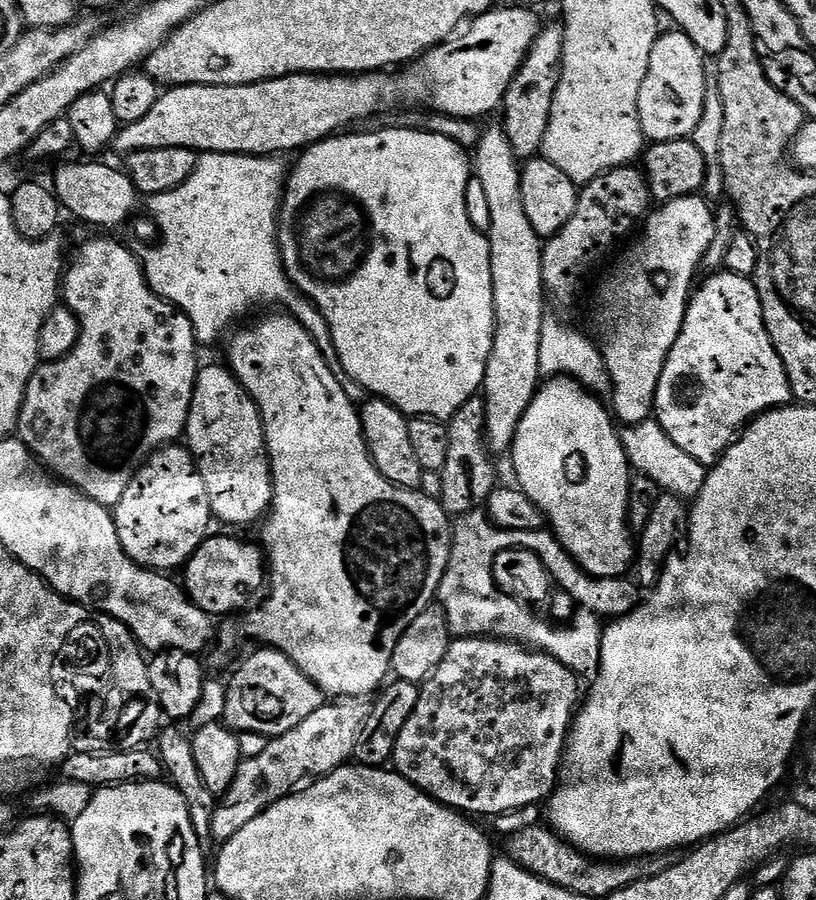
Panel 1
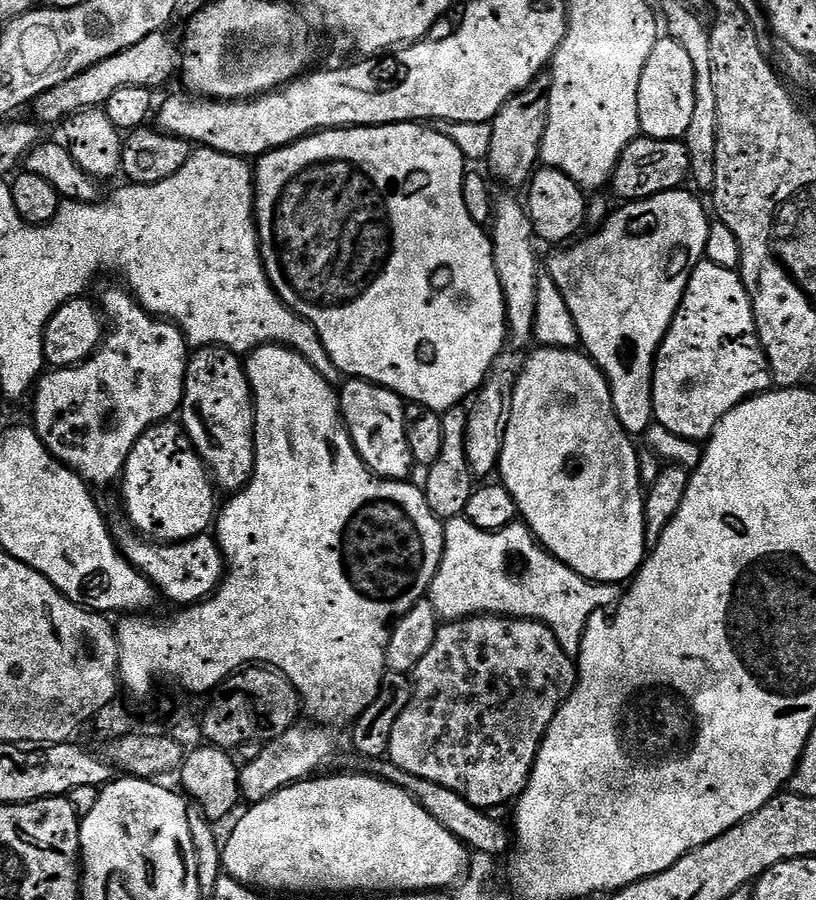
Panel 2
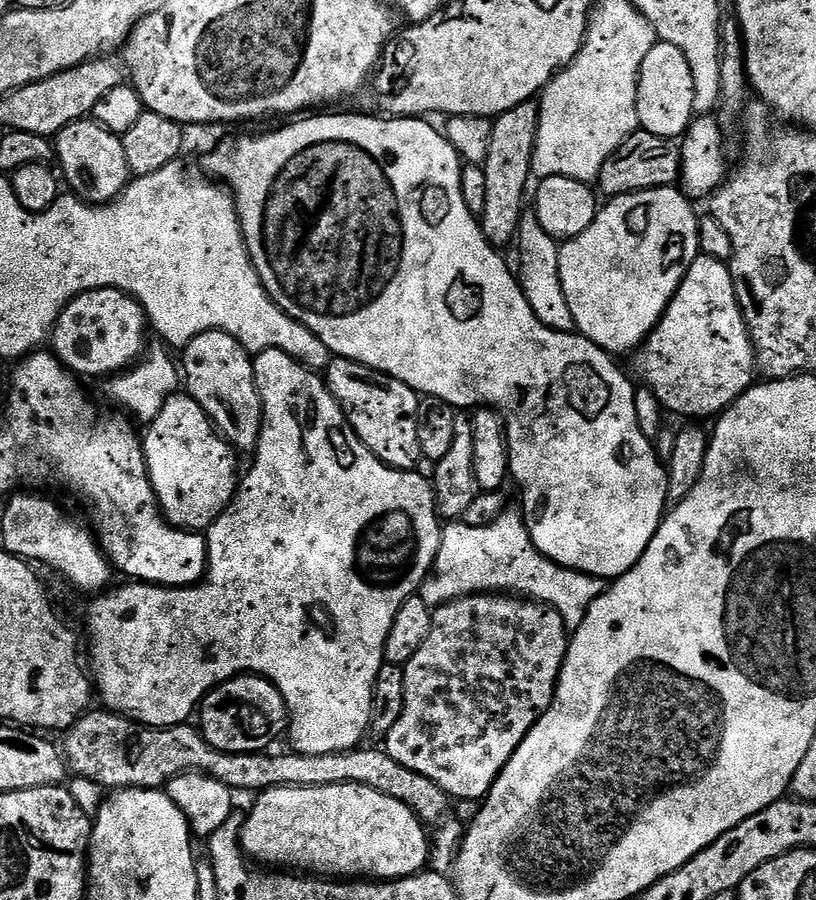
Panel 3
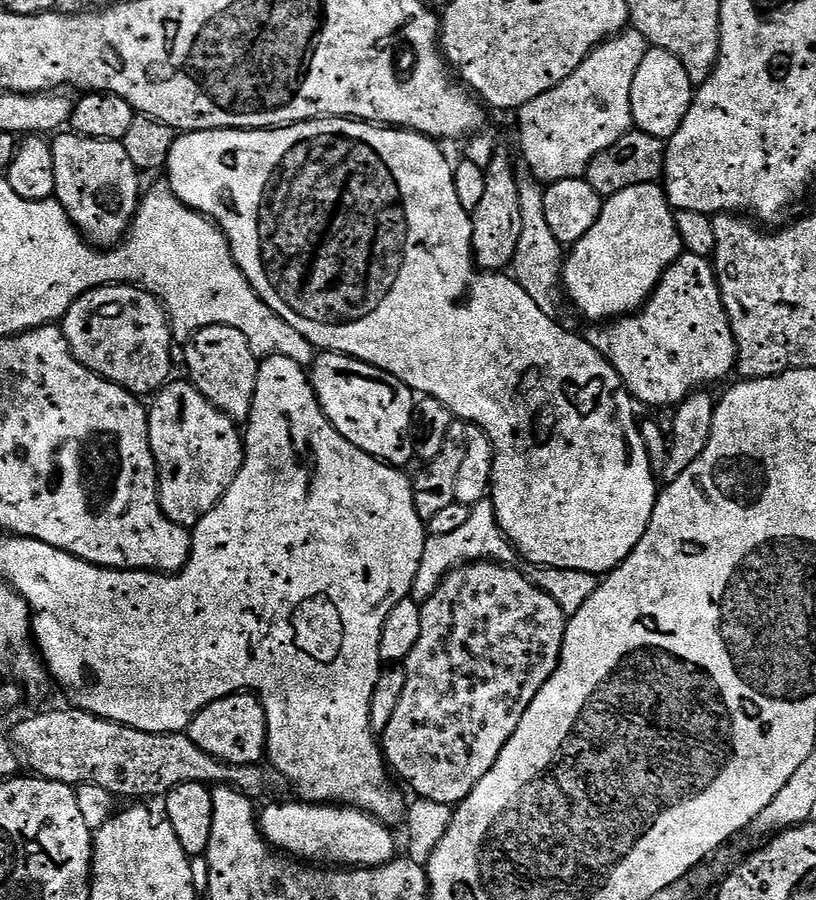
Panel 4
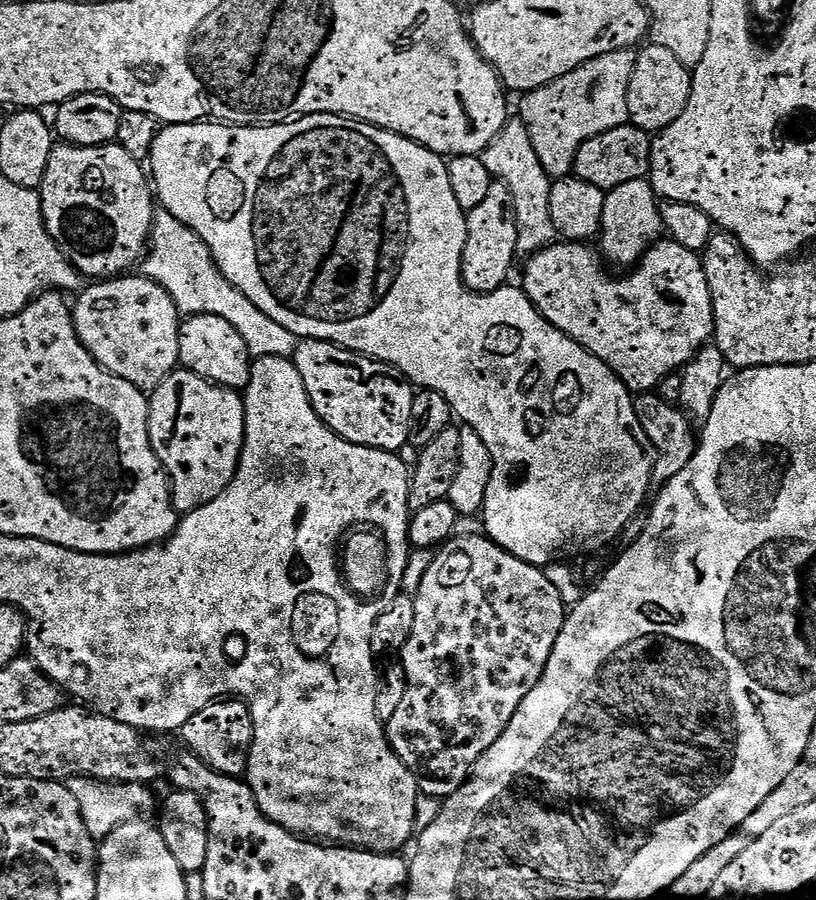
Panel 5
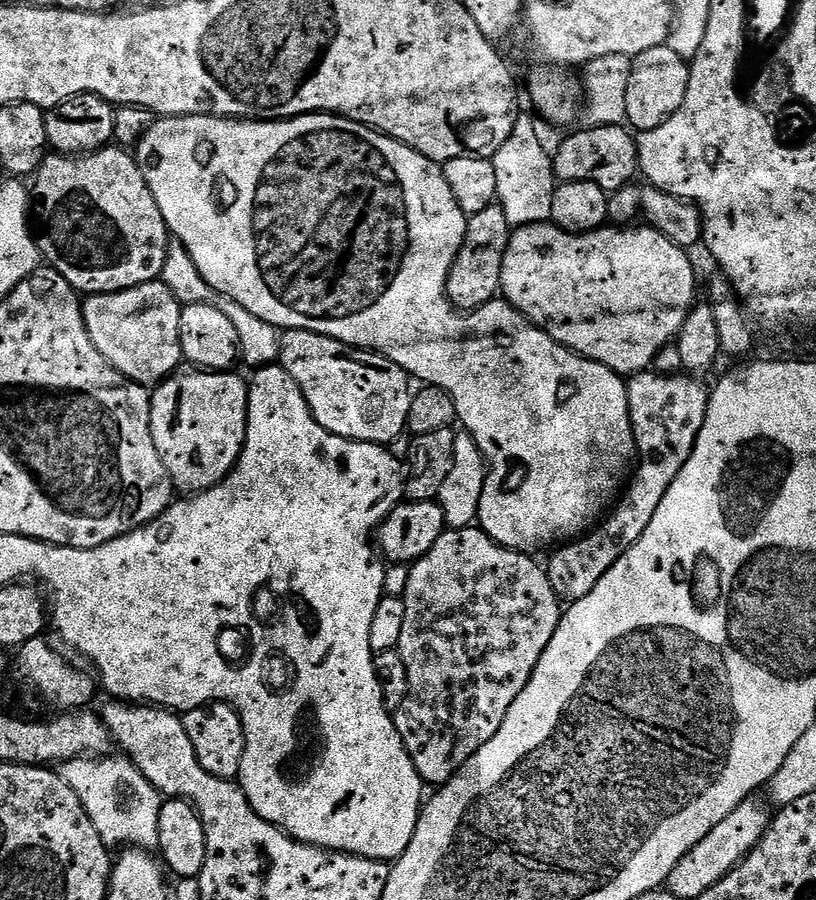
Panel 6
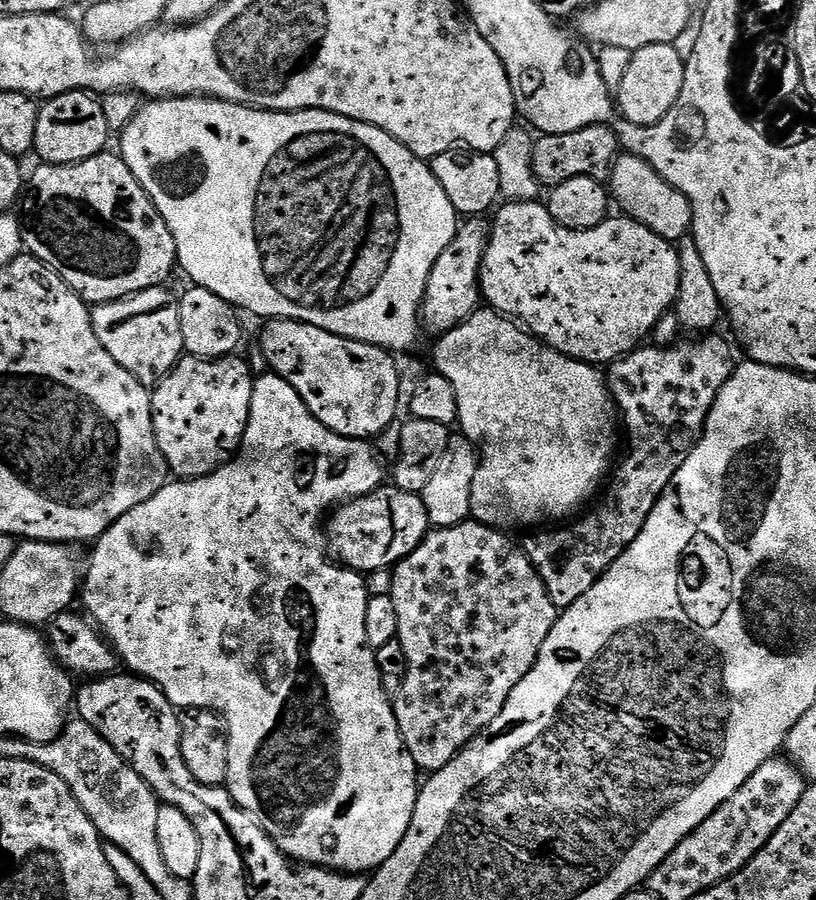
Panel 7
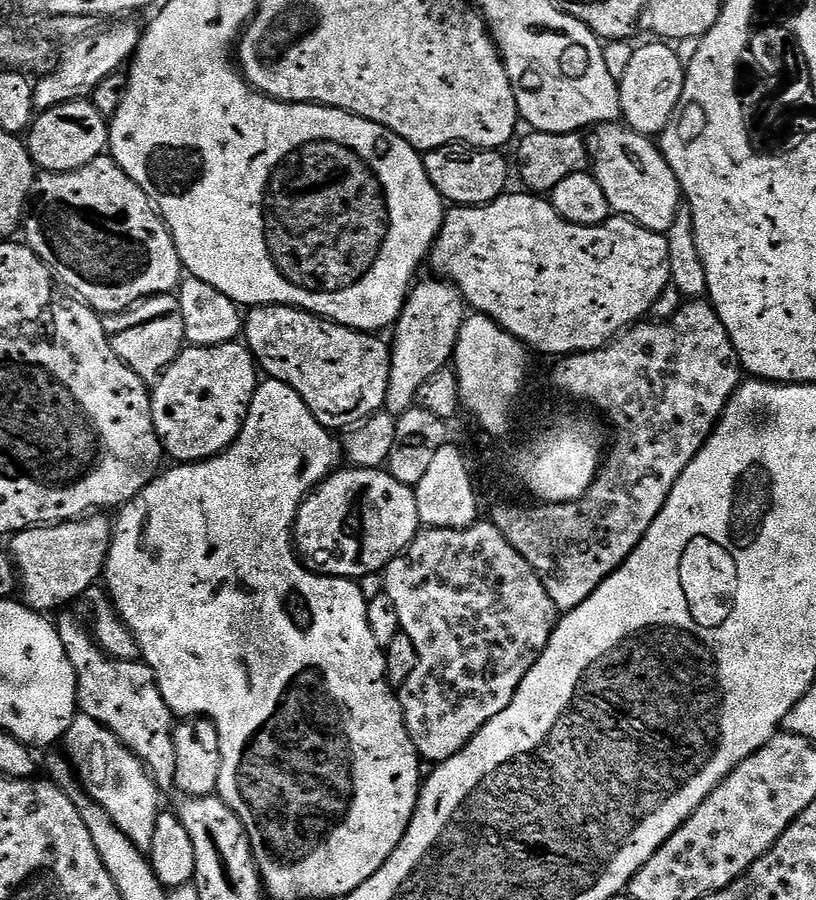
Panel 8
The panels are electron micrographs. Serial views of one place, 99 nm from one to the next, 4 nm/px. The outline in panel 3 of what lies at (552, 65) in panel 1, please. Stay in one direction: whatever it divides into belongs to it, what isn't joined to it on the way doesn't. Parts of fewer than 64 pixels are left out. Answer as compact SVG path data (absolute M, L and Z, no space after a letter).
M535 99L514 106L492 120L490 146L482 165L486 174L486 206L480 215L480 229L494 246L508 244L517 239L520 230L520 217L526 211L524 191L528 188L528 175L534 171L532 155L536 145L536 131L540 106Z

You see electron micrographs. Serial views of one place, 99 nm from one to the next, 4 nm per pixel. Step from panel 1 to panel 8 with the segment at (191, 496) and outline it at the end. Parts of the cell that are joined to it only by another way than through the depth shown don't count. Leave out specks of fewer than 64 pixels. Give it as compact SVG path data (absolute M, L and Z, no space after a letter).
M233 342L230 344L219 344L218 346L210 346L209 348L198 348L195 346L185 347L175 362L164 372L164 375L156 381L151 389L152 394L152 417L154 418L154 430L160 439L161 449L165 453L168 452L173 456L173 461L176 462L191 462L193 460L208 460L211 456L216 456L219 452L224 452L238 438L241 426L244 425L245 418L248 417L248 408L252 404L252 399L258 387L258 365L252 358L251 352L243 343Z

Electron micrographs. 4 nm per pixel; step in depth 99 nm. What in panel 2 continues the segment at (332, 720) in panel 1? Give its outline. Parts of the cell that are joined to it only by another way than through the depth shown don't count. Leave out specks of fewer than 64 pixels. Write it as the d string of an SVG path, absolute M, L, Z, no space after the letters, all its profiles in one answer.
M293 726L278 738L267 741L264 748L248 765L240 768L240 794L249 805L262 802L273 796L278 790L288 788L291 784L299 784L313 774L319 773L324 763L332 756L336 748L336 740L329 729L324 726L300 728Z

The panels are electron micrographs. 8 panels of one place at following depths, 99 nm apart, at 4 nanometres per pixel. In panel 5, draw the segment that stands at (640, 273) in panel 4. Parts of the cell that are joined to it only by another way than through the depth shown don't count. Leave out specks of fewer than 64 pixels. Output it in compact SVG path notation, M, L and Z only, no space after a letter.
M647 179L622 182L622 186L611 189L604 198L598 237L598 248L603 259L609 265L629 264L628 266L635 265L642 259L644 253L661 239L661 207L661 201Z

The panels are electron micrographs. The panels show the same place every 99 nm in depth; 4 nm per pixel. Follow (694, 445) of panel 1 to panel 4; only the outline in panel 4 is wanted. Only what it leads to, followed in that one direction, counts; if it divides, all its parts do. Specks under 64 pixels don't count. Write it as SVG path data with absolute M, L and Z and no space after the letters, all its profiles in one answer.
M681 254L673 264L664 271L664 277L656 283L656 288L652 291L651 296L648 297L644 303L643 309L637 311L635 314L619 317L611 322L605 323L603 326L592 326L589 332L586 332L586 339L588 343L594 346L594 350L598 350L598 354L607 360L609 366L618 373L622 378L622 382L628 387L628 393L631 394L633 401L639 402L641 405L649 404L652 408L664 408L681 404L691 392L703 389L705 386L712 386L715 380L720 380L723 376L728 376L737 367L738 361L736 359L736 339L732 333L732 327L728 321L728 315L724 309L724 303L720 297L720 287L716 281L715 267L705 257L689 256Z

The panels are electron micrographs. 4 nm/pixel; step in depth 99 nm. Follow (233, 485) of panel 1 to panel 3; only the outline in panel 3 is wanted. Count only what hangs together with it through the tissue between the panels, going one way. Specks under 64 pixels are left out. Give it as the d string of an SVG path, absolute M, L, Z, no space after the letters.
M203 332L183 348L182 356L182 380L187 395L192 396L198 406L202 406L217 432L233 449L255 449L260 440L264 408L260 404L260 391L256 388L256 366L250 353L230 334Z

